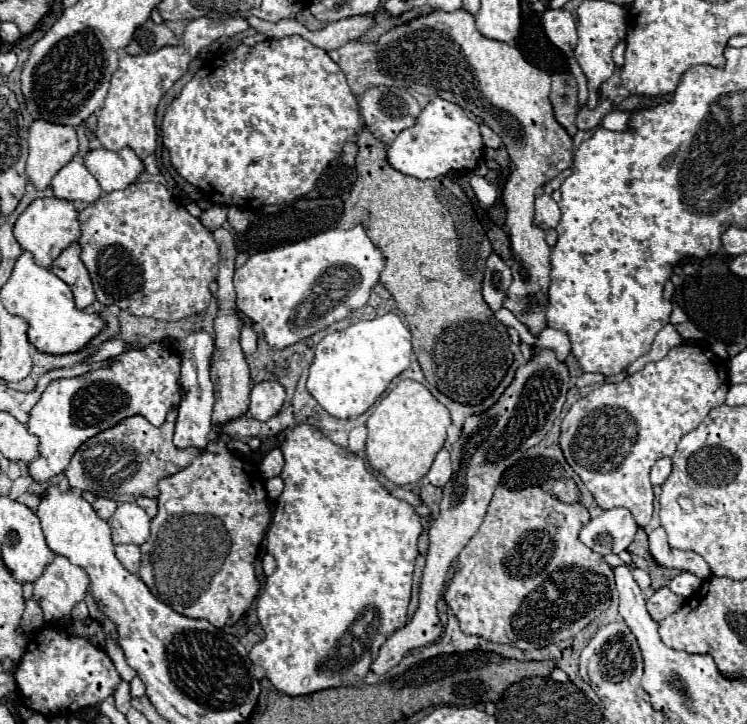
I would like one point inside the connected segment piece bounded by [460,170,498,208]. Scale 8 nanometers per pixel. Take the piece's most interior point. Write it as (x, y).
(487, 194)

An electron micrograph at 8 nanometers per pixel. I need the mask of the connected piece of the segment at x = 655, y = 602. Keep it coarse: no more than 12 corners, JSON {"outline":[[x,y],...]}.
{"outline":[[670,588],[648,596],[648,612],[660,622],[684,604]]}

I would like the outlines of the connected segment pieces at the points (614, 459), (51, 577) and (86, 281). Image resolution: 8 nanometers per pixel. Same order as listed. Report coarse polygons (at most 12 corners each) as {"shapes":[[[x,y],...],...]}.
{"shapes":[[[680,344],[562,420],[600,508],[652,518],[650,468],[724,404],[726,360]],[[56,556],[34,582],[44,622],[68,622],[88,574]],[[74,242],[52,264],[84,310],[94,304],[94,288]]]}

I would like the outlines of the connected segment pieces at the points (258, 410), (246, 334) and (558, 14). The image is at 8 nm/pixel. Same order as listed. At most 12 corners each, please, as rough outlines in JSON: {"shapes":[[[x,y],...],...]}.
{"shapes":[[[278,382],[254,384],[248,416],[270,420],[286,392]],[[252,326],[242,328],[240,344],[248,354],[256,352],[258,334]],[[548,8],[544,32],[570,56],[578,40],[570,12]]]}

